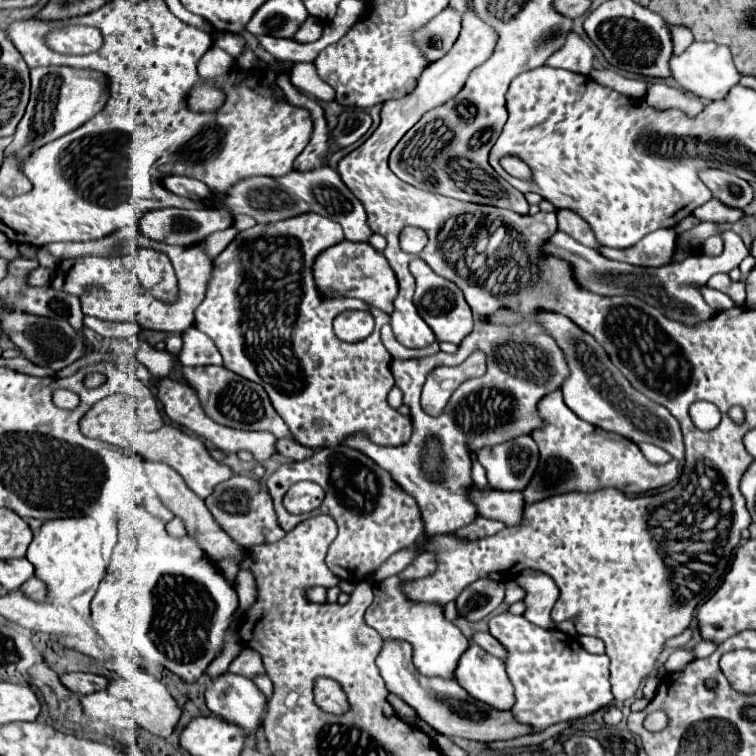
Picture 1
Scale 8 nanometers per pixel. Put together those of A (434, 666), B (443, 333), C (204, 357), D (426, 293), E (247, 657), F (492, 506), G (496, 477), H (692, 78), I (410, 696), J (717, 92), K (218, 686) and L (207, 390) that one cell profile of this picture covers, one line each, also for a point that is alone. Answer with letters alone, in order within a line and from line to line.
A
B D
C
E
F
G
H J
I
K
L

